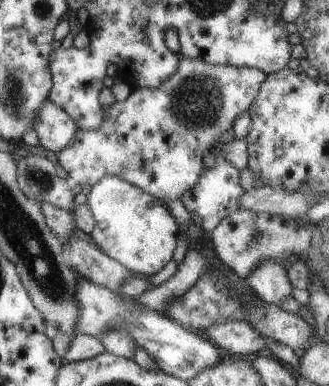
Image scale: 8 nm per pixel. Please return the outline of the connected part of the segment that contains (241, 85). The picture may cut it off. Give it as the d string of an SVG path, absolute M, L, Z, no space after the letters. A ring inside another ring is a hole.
M183 55L178 62L178 67L175 72L159 86L155 88L151 87L134 87L132 88L130 95L123 101L115 101L111 106L104 106L103 120L100 125L97 125L94 129L82 129L78 128L75 131L74 137L68 142L63 150L60 150L56 156L58 158L58 166L63 174L65 174L74 184L89 184L93 186L96 182L99 182L103 177L107 175L113 175L149 194L152 194L155 198L168 204L175 198L182 198L182 196L189 192L199 180L199 177L203 174L203 156L206 152L214 152L217 148L217 144L220 141L220 137L223 133L232 128L234 120L240 115L249 110L255 95L260 89L261 83L265 80L266 73L255 67L248 66L233 66L233 65L210 65L204 60L194 59Z

